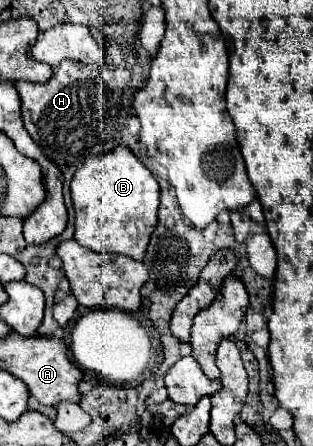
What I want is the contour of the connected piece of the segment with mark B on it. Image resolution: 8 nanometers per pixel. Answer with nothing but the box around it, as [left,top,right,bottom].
[71,145,159,259]

